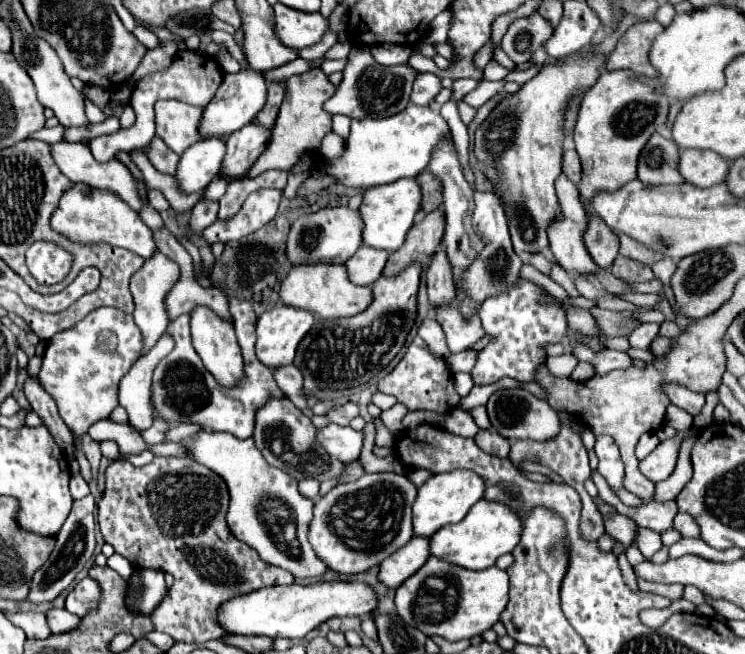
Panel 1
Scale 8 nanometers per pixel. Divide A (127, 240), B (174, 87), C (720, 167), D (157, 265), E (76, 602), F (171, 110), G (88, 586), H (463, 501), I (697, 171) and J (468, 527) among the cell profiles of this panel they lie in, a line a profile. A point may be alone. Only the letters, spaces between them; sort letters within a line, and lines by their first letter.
A
B
C I
D
E G
F
H
J

